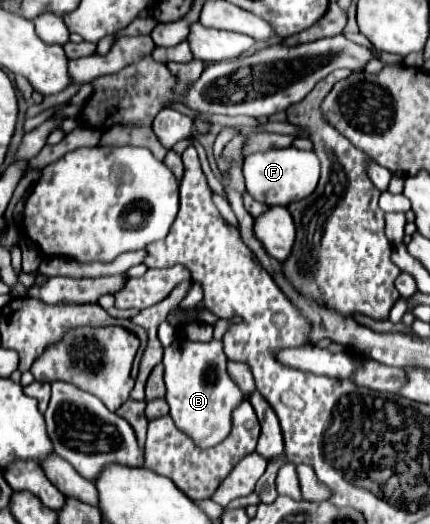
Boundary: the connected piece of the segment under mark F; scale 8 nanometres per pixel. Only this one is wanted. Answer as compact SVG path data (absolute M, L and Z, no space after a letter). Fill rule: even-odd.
M293 146L273 148L273 150L249 154L243 164L243 174L245 174L247 192L257 202L263 202L267 206L287 206L295 200L307 198L315 190L321 174L321 164L315 152L299 150Z

